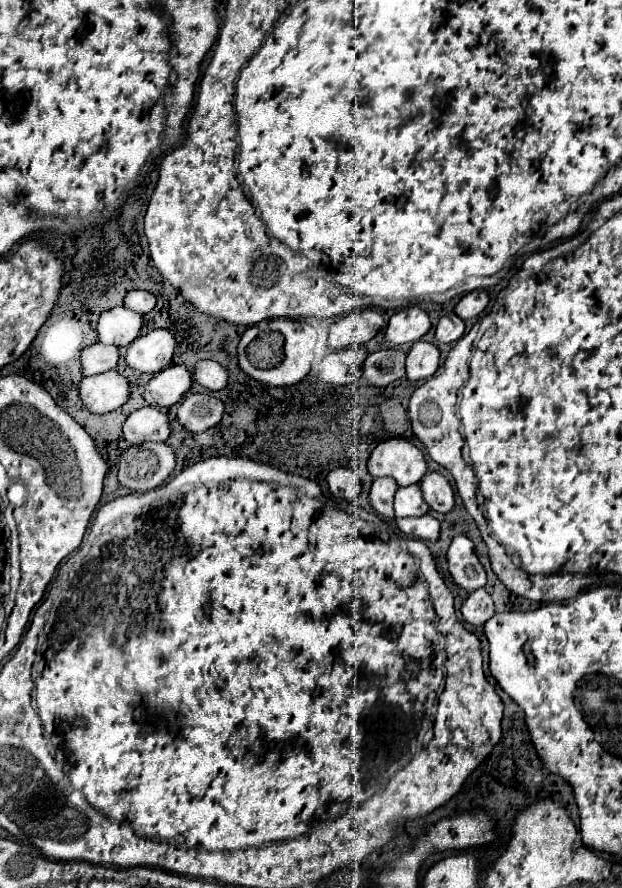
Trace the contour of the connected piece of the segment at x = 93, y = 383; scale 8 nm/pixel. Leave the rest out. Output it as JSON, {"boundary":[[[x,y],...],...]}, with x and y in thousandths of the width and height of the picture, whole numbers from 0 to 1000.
{"boundary":[[[188,417],[140,423],[127,430],[127,446],[143,464],[172,466],[204,453],[207,430]]]}

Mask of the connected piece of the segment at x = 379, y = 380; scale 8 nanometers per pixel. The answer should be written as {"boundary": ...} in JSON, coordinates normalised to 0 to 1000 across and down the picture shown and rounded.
{"boundary":[[[619,392],[593,399],[584,410],[584,426],[600,435],[622,435],[651,423],[651,394]]]}

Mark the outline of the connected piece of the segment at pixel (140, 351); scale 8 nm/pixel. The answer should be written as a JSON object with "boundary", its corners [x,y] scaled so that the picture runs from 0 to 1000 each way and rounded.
{"boundary":[[[240,372],[214,383],[201,399],[201,410],[217,419],[252,421],[275,410],[281,378],[272,372]]]}

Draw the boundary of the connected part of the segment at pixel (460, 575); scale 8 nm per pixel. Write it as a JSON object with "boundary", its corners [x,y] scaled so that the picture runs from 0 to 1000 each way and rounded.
{"boundary":[[[744,601],[732,604],[725,610],[719,622],[719,637],[732,658],[751,667],[764,667],[783,655],[780,642],[764,624],[764,613]]]}

